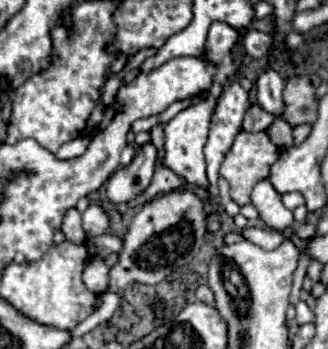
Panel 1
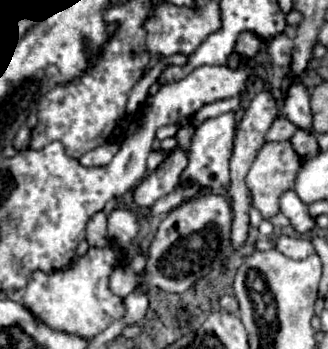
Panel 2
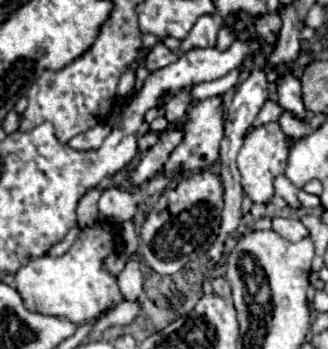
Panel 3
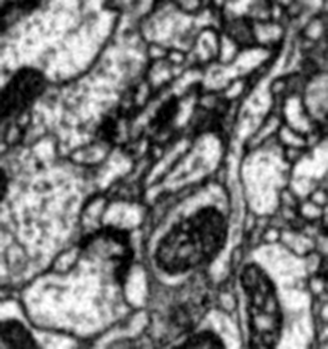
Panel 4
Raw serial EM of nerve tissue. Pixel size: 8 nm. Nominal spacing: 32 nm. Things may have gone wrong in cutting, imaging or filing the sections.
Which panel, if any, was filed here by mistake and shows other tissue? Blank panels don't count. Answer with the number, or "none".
none

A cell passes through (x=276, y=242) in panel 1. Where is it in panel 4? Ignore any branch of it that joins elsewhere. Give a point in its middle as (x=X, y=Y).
(x=302, y=245)

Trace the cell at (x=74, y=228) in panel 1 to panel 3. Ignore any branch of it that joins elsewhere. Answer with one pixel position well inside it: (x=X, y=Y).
(x=87, y=210)

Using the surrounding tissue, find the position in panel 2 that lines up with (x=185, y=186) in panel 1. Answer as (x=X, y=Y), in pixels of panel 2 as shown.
(x=211, y=193)

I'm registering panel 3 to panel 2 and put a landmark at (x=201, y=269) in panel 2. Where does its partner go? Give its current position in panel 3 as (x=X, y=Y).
(x=192, y=250)

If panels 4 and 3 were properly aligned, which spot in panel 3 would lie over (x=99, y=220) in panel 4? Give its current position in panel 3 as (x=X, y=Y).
(x=95, y=208)

